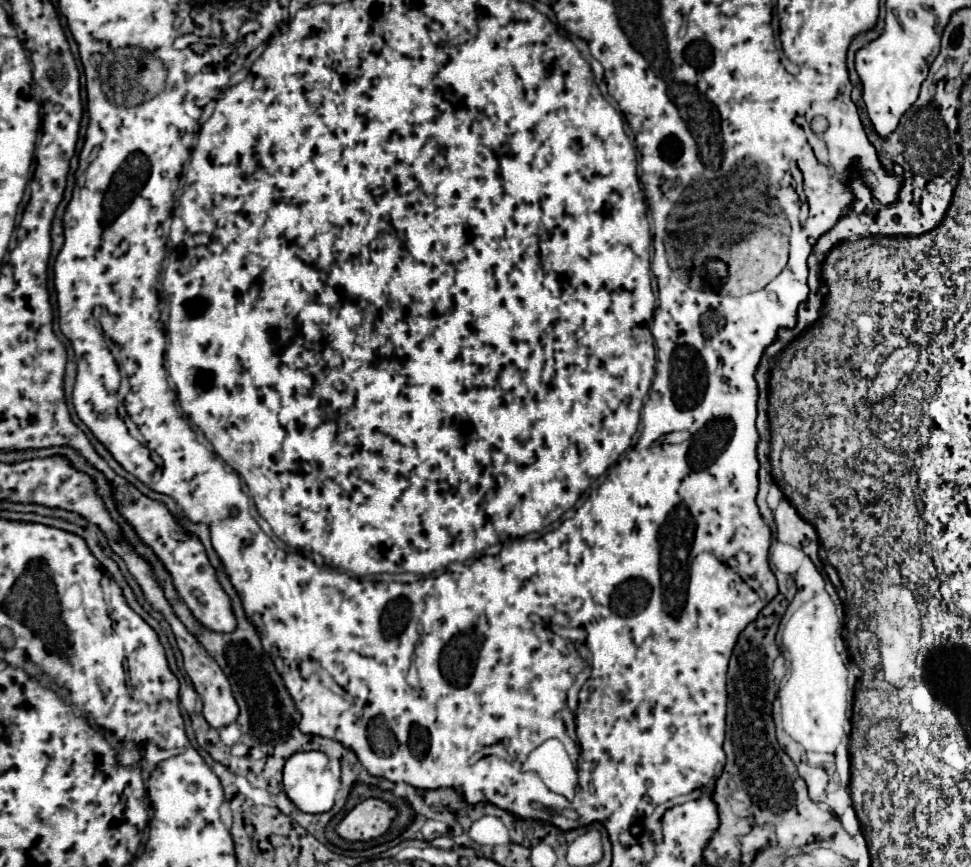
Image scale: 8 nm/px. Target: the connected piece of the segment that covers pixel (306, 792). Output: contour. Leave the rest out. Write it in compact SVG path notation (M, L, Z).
M298 752L296 756L290 756L284 766L284 788L288 798L308 814L322 814L328 812L334 806L336 792L340 788L340 778L332 774L328 768L328 756L324 752Z

